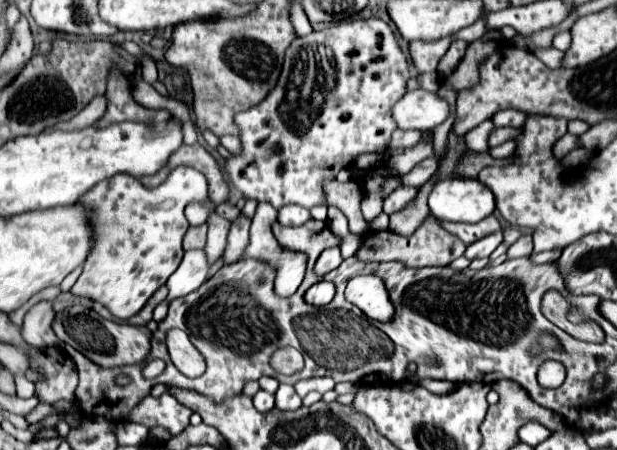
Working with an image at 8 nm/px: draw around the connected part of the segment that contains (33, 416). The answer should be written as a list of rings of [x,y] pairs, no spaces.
[[[37,405],[31,413],[25,415],[25,419],[27,419],[29,423],[37,423],[37,421],[41,421],[43,417],[47,417],[47,415],[51,415],[51,413],[59,413],[59,411],[55,411],[51,405]]]

